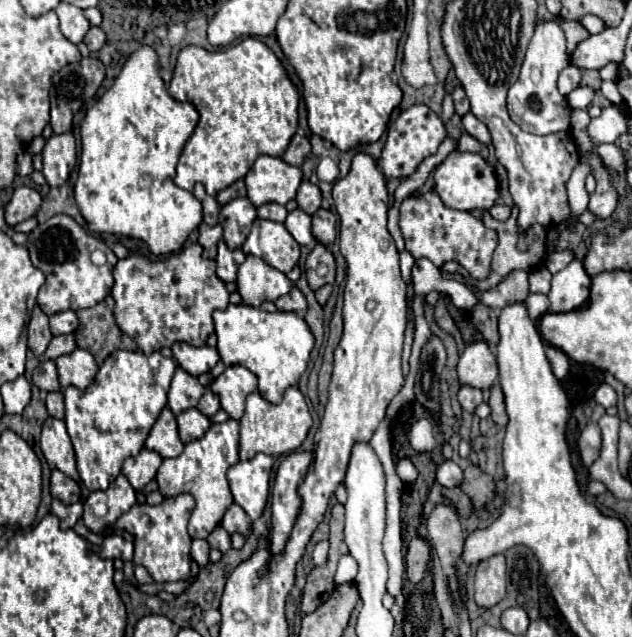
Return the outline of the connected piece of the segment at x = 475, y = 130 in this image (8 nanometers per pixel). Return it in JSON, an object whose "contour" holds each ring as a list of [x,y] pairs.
{"contour":[[[466,113],[466,115],[462,117],[462,125],[464,125],[466,133],[470,133],[472,137],[476,137],[480,143],[484,143],[484,145],[490,143],[490,133],[488,133],[486,125],[484,125],[482,121],[478,121],[472,113]]]}

